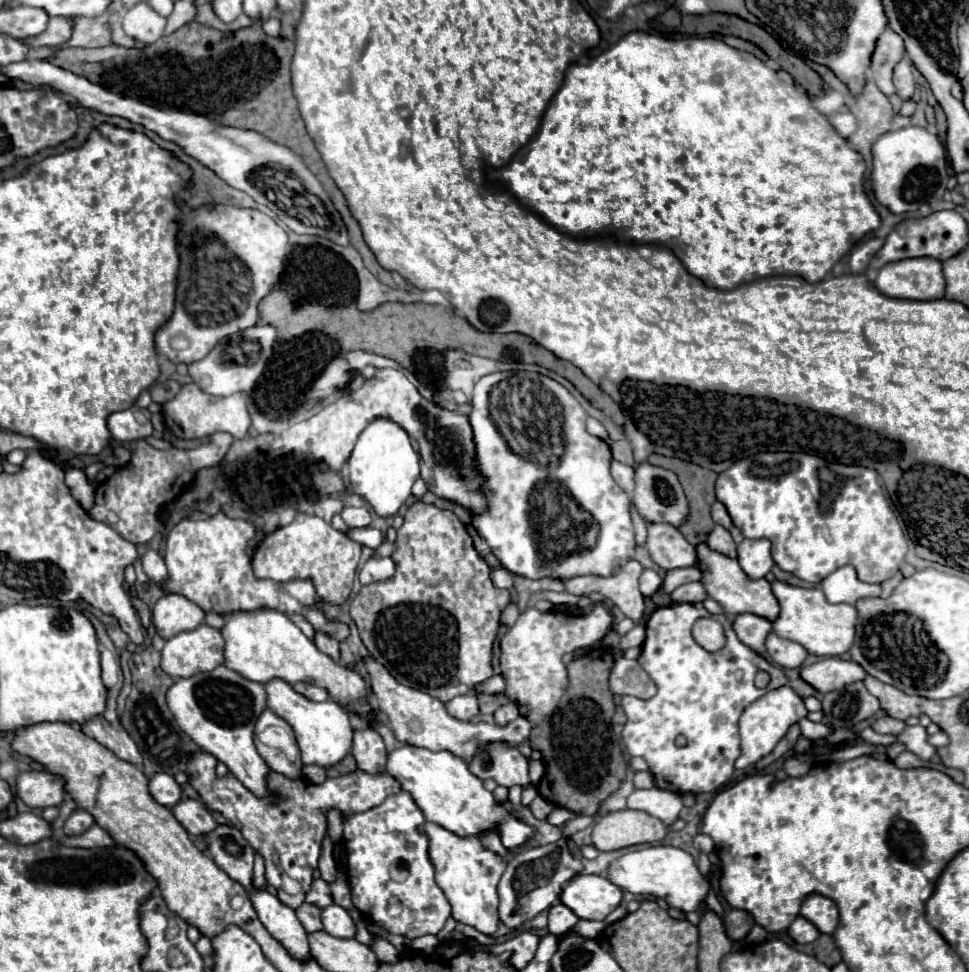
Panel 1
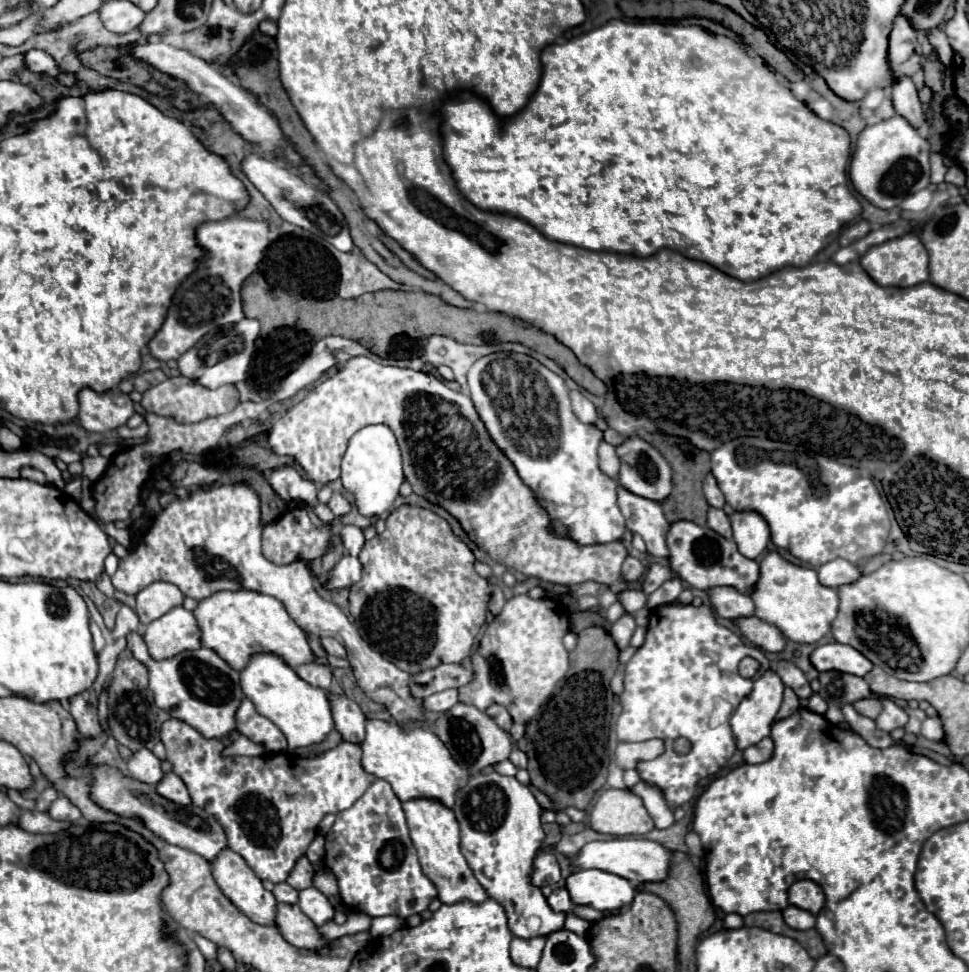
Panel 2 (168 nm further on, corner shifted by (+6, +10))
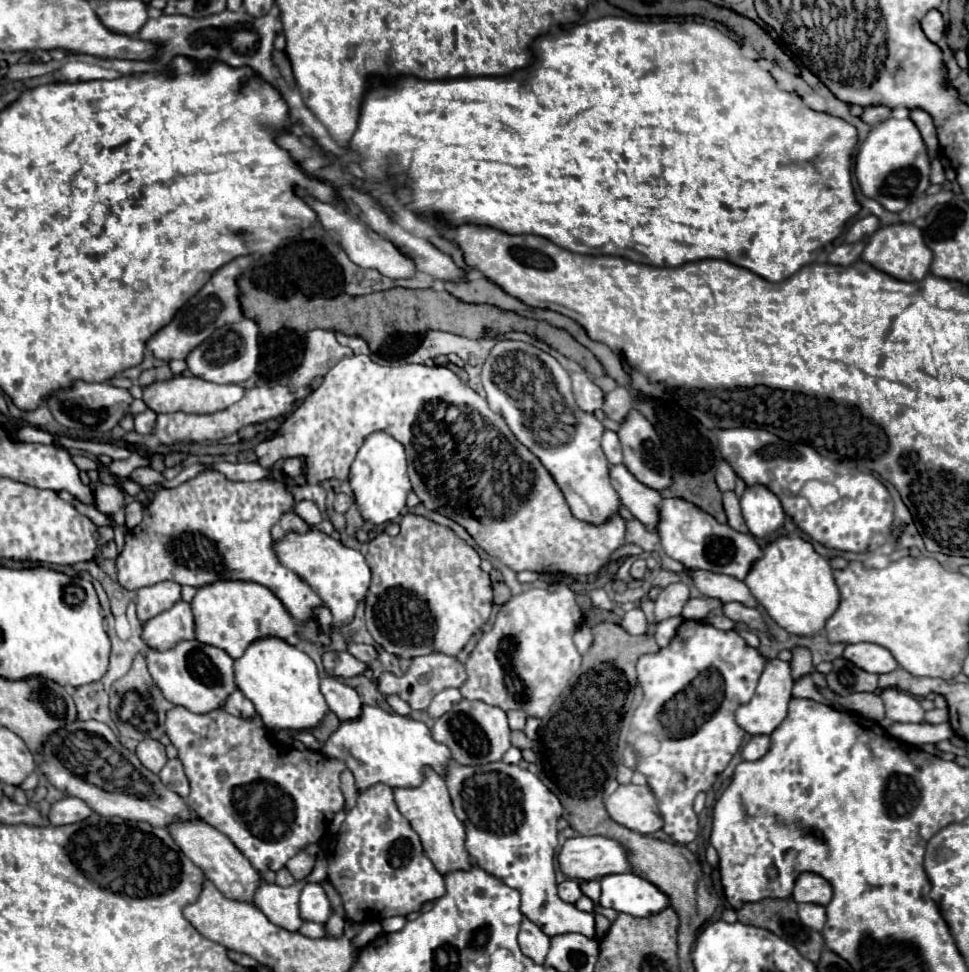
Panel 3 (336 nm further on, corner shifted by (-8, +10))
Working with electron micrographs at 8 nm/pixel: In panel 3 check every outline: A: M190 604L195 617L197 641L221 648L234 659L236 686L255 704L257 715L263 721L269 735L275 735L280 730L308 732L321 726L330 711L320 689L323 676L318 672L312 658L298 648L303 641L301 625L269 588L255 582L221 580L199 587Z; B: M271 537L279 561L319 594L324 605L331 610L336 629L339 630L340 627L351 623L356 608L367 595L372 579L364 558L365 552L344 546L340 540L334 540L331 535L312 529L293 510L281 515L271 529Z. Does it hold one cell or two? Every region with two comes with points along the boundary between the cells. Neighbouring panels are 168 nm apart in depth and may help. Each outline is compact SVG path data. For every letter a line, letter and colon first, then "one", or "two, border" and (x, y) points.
A: two, border (297, 646), (278, 637), (261, 637), (253, 641), (239, 657), (234, 659)
B: two, border (311, 528), (304, 533), (295, 531), (287, 533), (274, 543)

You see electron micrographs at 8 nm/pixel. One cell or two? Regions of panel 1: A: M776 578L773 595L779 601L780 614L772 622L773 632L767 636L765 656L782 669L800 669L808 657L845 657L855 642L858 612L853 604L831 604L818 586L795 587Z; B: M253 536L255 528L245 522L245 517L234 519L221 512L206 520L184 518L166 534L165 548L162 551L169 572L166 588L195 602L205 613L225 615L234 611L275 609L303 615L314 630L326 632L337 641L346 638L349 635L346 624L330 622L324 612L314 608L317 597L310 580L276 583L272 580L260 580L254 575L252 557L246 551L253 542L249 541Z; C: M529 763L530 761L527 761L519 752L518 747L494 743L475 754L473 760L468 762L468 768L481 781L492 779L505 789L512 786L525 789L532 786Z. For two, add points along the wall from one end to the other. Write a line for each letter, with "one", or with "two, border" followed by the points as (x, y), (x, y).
A: two, border (773, 632), (796, 641), (809, 655)
B: one
C: one

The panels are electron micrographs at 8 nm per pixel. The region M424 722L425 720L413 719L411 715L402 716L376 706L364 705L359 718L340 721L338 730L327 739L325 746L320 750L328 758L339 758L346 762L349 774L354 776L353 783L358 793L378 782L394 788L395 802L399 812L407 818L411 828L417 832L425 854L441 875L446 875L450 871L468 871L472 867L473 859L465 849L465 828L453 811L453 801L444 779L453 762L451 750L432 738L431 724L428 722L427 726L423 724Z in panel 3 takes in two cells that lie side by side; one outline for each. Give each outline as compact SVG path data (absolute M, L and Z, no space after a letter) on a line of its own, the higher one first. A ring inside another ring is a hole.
M363 706L361 715L355 720L340 721L339 728L320 748L328 758L339 758L347 764L348 772L354 776L358 793L378 782L393 788L416 788L423 783L425 767L445 777L453 762L448 746L432 738L432 727L425 720L413 719L411 715L389 713L376 706Z
M425 767L424 771L423 783L416 788L394 788L396 806L419 835L425 854L441 875L450 871L468 871L473 859L465 849L465 828L453 811L447 783L432 768Z

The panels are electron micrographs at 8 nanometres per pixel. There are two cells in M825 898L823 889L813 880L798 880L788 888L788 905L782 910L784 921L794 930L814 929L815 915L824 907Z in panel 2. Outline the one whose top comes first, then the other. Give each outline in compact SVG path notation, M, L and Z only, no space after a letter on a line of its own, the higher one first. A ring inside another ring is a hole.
M803 879L788 888L788 905L797 906L818 915L825 904L825 893L813 880Z
M787 905L782 910L782 915L784 921L794 930L807 931L814 929L816 924L814 914L797 906Z

